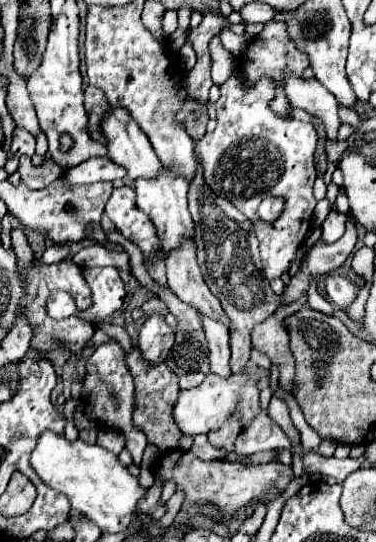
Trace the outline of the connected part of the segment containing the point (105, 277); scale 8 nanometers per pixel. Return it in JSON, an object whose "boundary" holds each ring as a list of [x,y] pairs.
{"boundary":[[[85,268],[85,280],[93,292],[93,306],[79,316],[87,322],[101,322],[123,306],[125,286],[117,268]]]}

